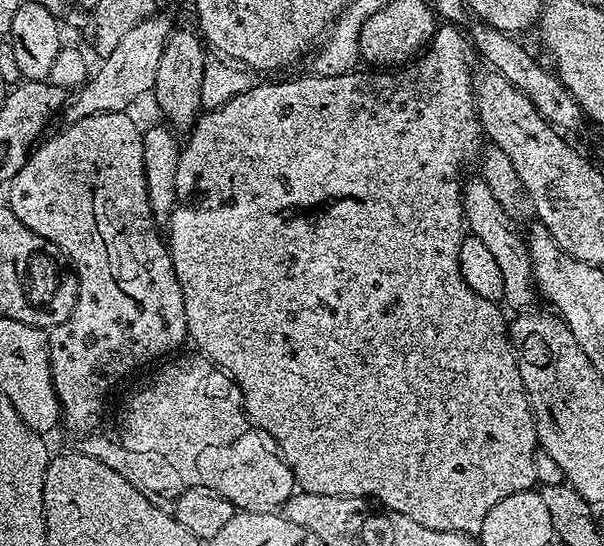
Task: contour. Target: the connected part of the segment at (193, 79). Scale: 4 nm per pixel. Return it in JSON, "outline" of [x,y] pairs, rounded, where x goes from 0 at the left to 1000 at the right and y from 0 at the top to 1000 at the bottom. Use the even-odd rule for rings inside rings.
{"outline":[[[290,51],[272,79],[270,101],[265,103],[265,119],[258,128],[253,167],[258,185],[263,189],[267,212],[290,238],[313,238],[336,205],[331,189],[331,152],[338,145],[338,115],[343,108],[343,92],[326,59],[313,60],[308,53]]]}

